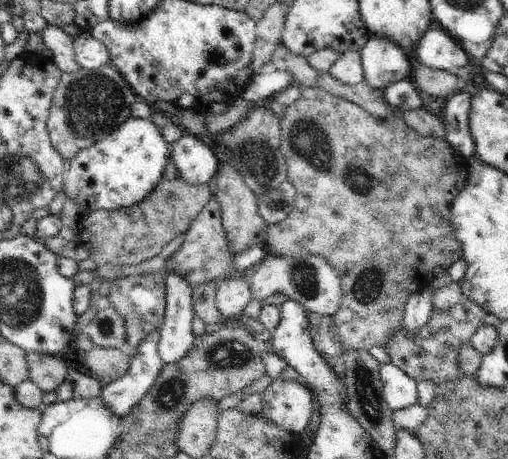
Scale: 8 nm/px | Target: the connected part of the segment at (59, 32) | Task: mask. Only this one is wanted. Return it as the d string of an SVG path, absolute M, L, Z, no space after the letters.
M47 24L40 33L48 53L51 52L54 63L63 72L75 72L81 68L75 60L72 36L54 24Z

